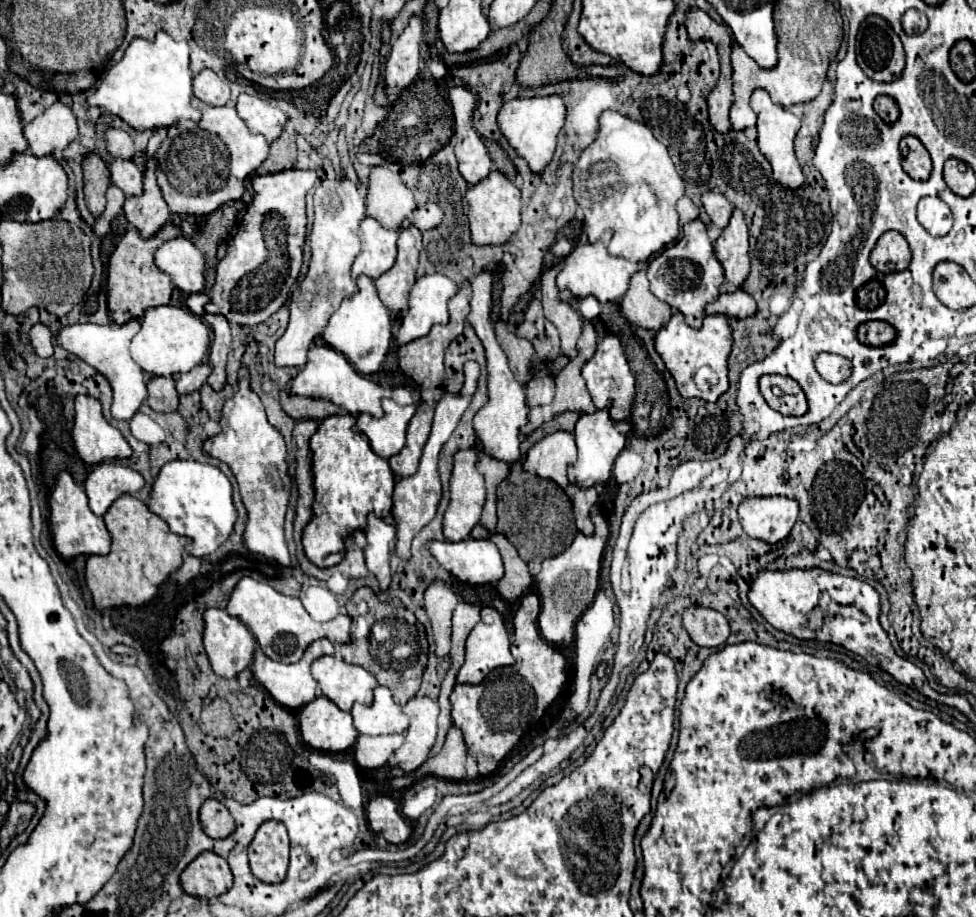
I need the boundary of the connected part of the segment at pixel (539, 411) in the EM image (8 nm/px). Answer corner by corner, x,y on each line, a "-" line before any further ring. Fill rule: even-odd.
534,406
534,408
530,408
530,412
528,412
528,422
520,428
520,432
522,432
524,436
530,434
530,432
536,430
542,422
546,422
546,416
548,416
548,412
546,412
544,406

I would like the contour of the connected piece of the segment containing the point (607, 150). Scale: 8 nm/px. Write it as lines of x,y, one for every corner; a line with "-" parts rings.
606,110
600,116
598,138
582,152
574,166
574,198
584,208
584,224
588,240
596,242
604,230
614,230
608,252
612,256
628,258
632,262
644,262
650,256
658,256
670,242
678,238
678,214
676,202
684,196
684,182
674,170
670,154
660,144
646,124
630,120
618,112

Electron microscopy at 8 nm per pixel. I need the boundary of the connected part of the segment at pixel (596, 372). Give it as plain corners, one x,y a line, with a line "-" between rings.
608,334
600,340
594,358
582,368
582,376
586,380
586,386
592,394
596,408
608,408
610,418
614,422
630,418
632,402
634,402
634,396
636,396
636,378
634,378
634,374
628,366
628,358
624,354
624,348
622,348
618,336

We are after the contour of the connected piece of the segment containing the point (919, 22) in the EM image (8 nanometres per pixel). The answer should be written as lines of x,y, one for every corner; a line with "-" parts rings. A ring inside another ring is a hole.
906,10
906,14
902,16
902,28
906,34
922,34
928,26
928,18
920,12
920,10

